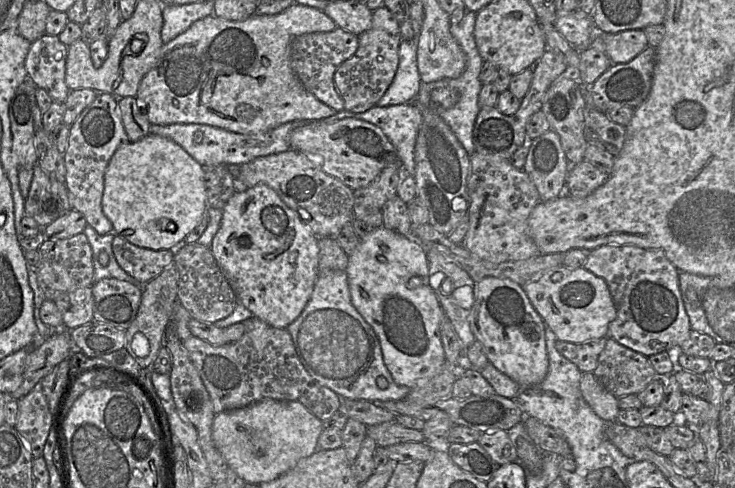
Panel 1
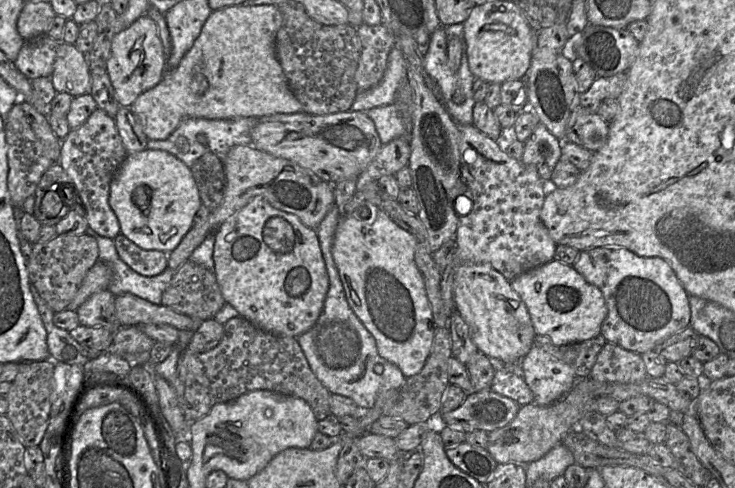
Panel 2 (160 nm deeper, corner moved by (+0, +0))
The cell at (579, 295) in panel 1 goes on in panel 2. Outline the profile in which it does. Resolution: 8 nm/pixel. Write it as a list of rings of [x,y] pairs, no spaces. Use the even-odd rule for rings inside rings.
[[[552,260],[511,281],[530,314],[536,335],[548,336],[554,345],[583,342],[601,334],[608,308],[601,290],[588,283],[572,265]]]

